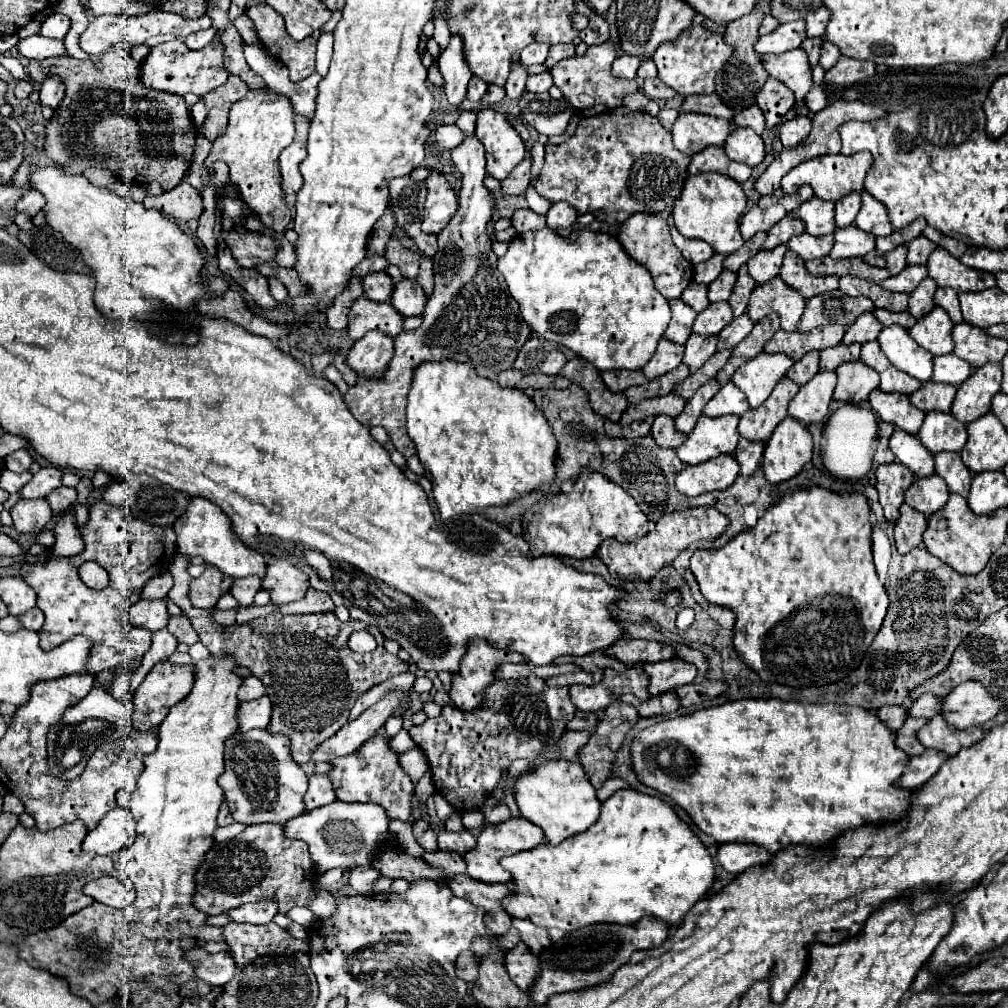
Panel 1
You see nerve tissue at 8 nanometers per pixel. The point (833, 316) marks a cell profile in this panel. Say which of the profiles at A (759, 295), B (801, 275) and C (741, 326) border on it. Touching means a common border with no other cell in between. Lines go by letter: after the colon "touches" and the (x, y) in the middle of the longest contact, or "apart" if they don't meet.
A: touches (801, 316)
B: touches (821, 292)
C: apart

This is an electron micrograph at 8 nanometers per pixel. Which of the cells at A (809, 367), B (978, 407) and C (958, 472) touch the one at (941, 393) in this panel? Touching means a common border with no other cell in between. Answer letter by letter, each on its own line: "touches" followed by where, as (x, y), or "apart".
A: apart
B: touches (954, 398)
C: apart

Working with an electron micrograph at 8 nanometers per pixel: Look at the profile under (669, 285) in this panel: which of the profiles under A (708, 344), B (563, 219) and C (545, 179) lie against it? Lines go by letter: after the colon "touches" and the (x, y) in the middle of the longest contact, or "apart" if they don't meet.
A: apart
B: apart
C: touches (639, 213)

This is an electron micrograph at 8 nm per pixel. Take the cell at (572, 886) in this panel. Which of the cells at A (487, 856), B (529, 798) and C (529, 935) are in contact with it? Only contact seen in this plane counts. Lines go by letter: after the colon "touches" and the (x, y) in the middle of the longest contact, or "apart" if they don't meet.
A: touches (514, 854)
B: touches (579, 832)
C: touches (527, 919)

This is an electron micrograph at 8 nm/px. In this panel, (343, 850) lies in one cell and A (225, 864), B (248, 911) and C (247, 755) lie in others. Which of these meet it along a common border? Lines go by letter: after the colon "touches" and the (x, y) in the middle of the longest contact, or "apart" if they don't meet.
A: touches (306, 844)
B: apart
C: touches (296, 817)

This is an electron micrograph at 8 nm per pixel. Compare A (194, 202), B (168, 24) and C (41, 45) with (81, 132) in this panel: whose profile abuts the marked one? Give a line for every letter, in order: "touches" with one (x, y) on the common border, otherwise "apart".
A: touches (175, 186)
B: touches (101, 54)
C: touches (48, 58)

